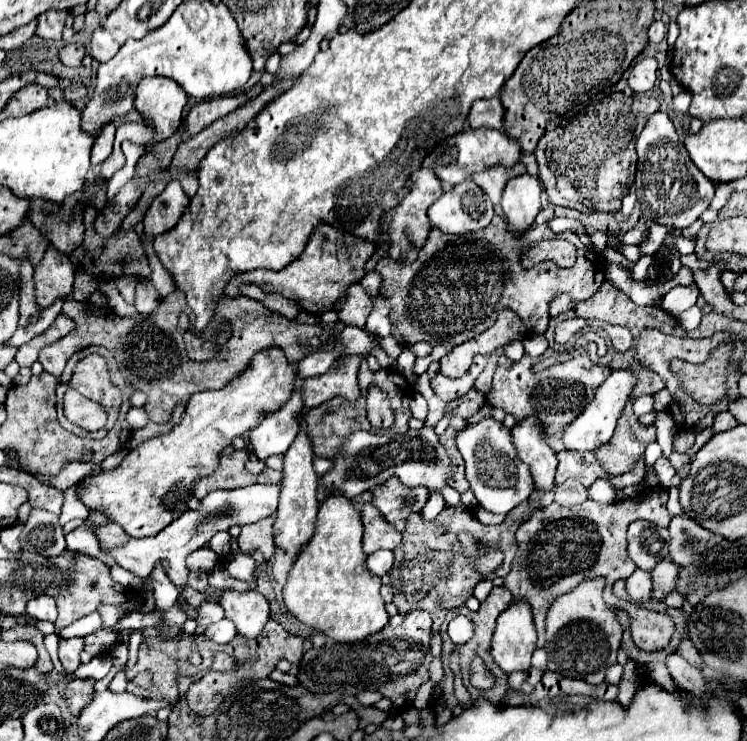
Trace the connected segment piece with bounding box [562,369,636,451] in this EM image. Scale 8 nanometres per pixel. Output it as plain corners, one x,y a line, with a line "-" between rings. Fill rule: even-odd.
612,371
608,375
608,379
596,389
596,395
592,399
592,403
588,403
588,407
574,419
570,421
566,427
564,427
564,433
562,433
562,443
566,445
566,449
574,449
574,451
594,451
596,447
604,445
610,441
612,433
614,433
614,427
616,427
616,421
626,405
626,401
630,399
630,391
632,391
632,385
636,383
636,373
634,371

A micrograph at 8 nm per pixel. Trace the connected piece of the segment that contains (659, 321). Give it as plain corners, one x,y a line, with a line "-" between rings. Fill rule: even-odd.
604,281
602,287
594,293
594,297
590,297
590,299
586,299
586,301
580,301
580,303
576,303
576,305
572,305
572,307
559,316
552,317
552,323
572,319
572,317
584,317
584,319
588,320
606,321
606,323
612,323
612,325
624,325
624,327
630,329
632,335
640,333
644,327
654,327
654,329
660,329
662,333
688,335
688,333
684,333
684,329
680,327
680,323
678,323
676,317
660,311
660,307
654,307
654,305
652,305
652,307
640,307
640,305
632,303
632,301
628,299
628,295
624,295
622,291
618,291
610,281
-
574,313
576,313
576,315
574,315
-
668,325
670,325
670,329
668,329

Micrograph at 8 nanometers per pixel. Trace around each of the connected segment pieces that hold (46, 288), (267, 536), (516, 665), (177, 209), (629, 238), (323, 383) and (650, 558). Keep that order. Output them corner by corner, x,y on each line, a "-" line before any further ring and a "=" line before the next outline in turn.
52,245
46,249
42,261
34,267
36,303
46,309
58,297
68,297
74,283
74,265
68,255
56,251
=
266,517
264,521
252,523
252,525
244,525
240,535
238,535
238,547
240,553
244,555
252,555
256,549
264,555
264,559
268,561
274,555
274,547
272,547
272,525
274,525
274,517
=
512,603
500,613
492,637
492,657
496,665
506,671
526,671
530,667
532,651
536,649
536,629
532,611
526,605
=
168,183
168,187
152,201
150,209
146,211
144,225
148,235
164,233
176,225
178,215
184,213
188,205
188,197
182,191
180,183
=
642,223
636,224
632,230
623,235
622,242
625,245
638,245
643,233
645,232
645,225
=
346,357
344,361
338,361
328,373
304,379
302,381
304,407
312,409
336,395
348,401
356,401
360,397
360,387
356,381
360,359
362,357
=
634,521
628,527
628,555
638,569
650,571
668,555
670,535
668,529
648,521

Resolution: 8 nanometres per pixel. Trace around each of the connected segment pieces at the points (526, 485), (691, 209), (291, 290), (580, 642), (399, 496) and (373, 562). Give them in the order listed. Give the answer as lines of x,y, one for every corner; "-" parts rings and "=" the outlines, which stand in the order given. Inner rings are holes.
488,419
488,421
480,421
476,425
468,425
464,431
458,433
456,445
466,461
466,479
470,481
470,489
474,491
478,503
486,511
506,515
516,505
526,501
530,497
530,493
534,491
534,481
528,471
528,465
524,465
516,457
516,447
512,445
512,435
502,423
=
662,111
654,113
648,127
636,139
638,151
638,171
636,171
636,199
642,213
668,229
684,229
692,225
704,209
708,209
714,197
714,183
704,177
704,173
692,163
688,151
684,149
670,117
=
322,223
310,235
302,255
298,259
294,259
288,267
284,267
282,271
254,269
254,271
234,275
228,281
224,291
226,291
226,295
236,297
238,287
242,283
254,283
264,293
272,291
272,293
280,293
286,299
292,299
294,303
298,303
300,309
304,309
308,313
322,315
326,311
338,311
344,303
346,287
364,277
364,265
372,257
374,251
376,251
374,243
360,239
360,237
354,237
352,233
344,233
342,229
336,229
332,225
=
602,577
586,579
574,591
558,597
552,603
552,609
548,609
548,617
546,617
544,649
554,667
548,667
548,671
554,671
570,679
582,679
592,685
604,681
606,669
612,663
616,663
616,655
622,639
622,627
616,619
614,609
610,609
604,603
602,591
604,591
=
390,477
384,485
372,489
372,505
398,529
404,531
406,517
422,511
430,491
426,487
406,487
398,477
=
380,549
380,551
370,553
370,555
366,557
368,569
370,569
374,575
378,575
378,577
386,575
386,573
392,569
392,563
394,563
394,553
392,553
392,551
386,551
386,549

